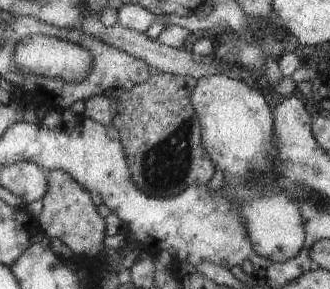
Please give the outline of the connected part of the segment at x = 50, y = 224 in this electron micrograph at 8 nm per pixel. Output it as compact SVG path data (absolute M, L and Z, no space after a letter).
M53 170L47 173L49 189L43 195L43 208L38 215L39 227L49 238L61 239L75 255L83 253L89 257L103 250L106 237L106 220L101 217L87 189L83 189L73 177L64 171Z

